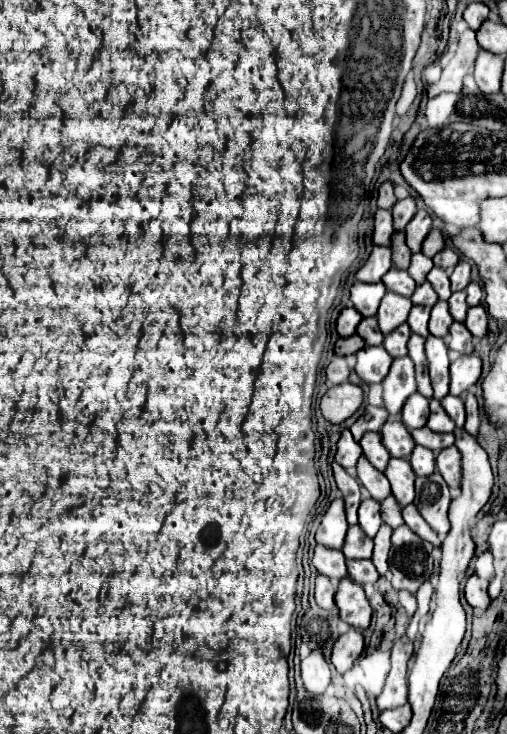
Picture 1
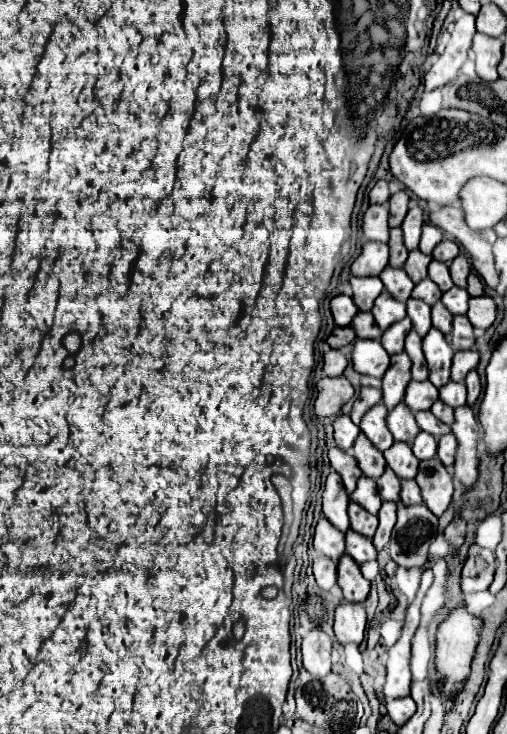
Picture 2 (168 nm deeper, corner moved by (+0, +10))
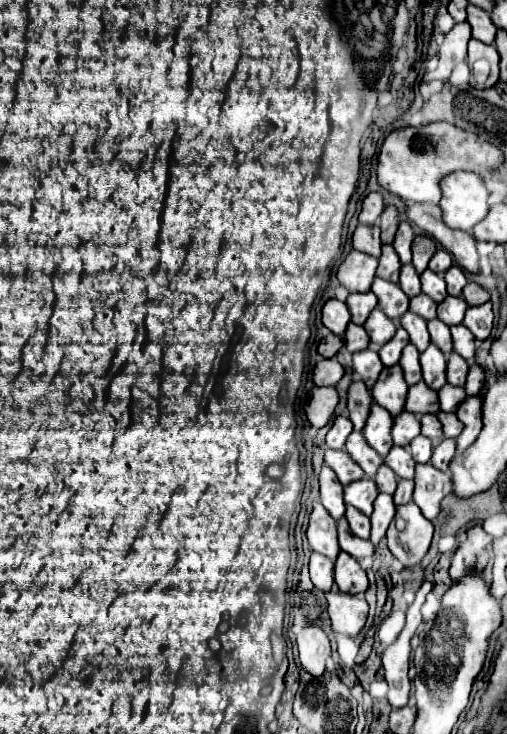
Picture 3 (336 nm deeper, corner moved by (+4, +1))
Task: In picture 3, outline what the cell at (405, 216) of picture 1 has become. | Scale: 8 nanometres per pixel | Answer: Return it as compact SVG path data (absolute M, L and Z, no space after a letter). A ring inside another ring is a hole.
M386 207L380 215L380 229L382 229L382 243L392 243L396 229L398 229L398 213L394 207Z

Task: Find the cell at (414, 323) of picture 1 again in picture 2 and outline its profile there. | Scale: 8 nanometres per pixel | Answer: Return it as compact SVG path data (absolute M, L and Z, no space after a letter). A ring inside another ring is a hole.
M410 298L406 302L406 306L408 306L408 318L412 320L412 324L418 330L418 334L426 336L426 332L432 328L430 306L426 302L420 302L420 300L414 300L414 298Z

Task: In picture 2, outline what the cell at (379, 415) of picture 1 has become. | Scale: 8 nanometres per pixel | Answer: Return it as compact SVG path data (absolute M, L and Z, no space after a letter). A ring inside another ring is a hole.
M362 388L358 400L354 402L352 414L350 414L352 422L354 422L354 424L360 424L362 416L364 416L372 406L376 406L380 400L382 400L382 390L378 390L378 388Z

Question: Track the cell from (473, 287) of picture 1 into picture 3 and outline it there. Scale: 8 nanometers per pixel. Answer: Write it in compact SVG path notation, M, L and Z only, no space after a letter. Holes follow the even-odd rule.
M470 281L470 283L464 287L462 295L464 295L464 299L466 299L468 305L482 305L482 303L490 301L490 293L488 293L484 287L480 287L478 283L474 283L474 281Z

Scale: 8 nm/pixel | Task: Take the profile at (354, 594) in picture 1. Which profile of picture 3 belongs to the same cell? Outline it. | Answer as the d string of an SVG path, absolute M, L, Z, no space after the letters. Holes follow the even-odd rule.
M340 551L336 561L336 583L342 593L364 593L368 589L368 577L366 571L358 565L352 555Z

